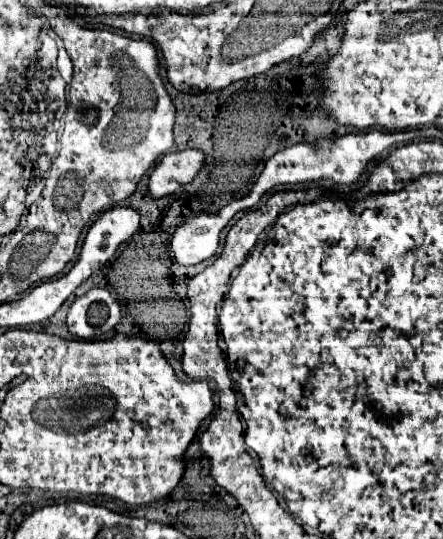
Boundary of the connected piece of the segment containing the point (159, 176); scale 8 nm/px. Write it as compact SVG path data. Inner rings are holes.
M197 149L167 153L149 175L145 195L149 199L163 199L171 195L181 185L189 183L197 175L197 171L203 167L203 163L205 163L205 155Z

